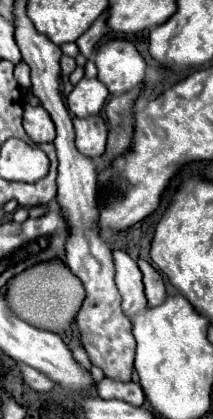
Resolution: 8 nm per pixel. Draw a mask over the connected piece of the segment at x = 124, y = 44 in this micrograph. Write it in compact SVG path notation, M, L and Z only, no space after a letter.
M108 40L96 48L98 80L106 84L110 96L126 94L144 82L146 62L128 40Z

